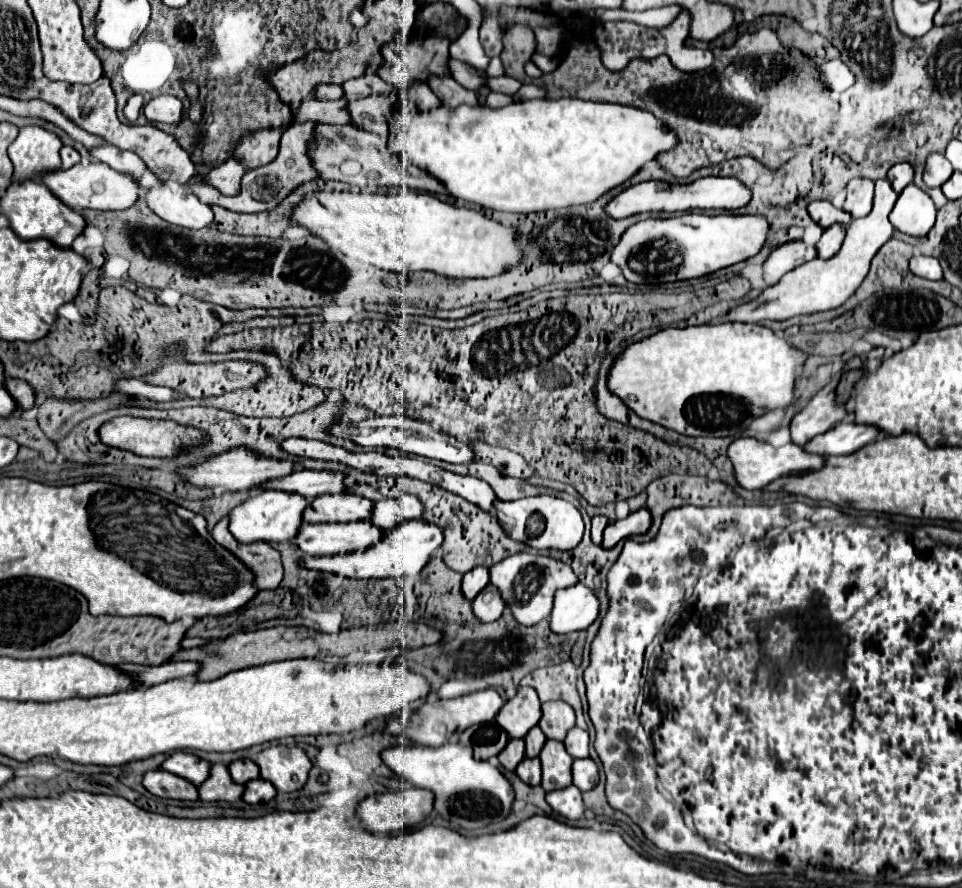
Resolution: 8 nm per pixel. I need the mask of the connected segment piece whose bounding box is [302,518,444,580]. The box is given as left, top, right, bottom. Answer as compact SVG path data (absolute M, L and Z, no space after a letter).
M410 520L404 522L396 528L392 528L378 544L364 552L352 552L352 554L340 554L340 556L304 556L302 566L314 568L314 570L324 570L324 572L334 572L340 576L348 578L396 578L402 580L406 576L414 576L422 572L422 568L432 560L436 550L442 546L444 532L442 528L436 528L436 524L430 524L428 520Z

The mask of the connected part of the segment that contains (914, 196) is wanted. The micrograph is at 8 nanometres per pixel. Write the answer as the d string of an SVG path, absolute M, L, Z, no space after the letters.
M914 184L902 190L894 210L890 212L890 222L894 228L910 236L926 236L934 226L934 218L936 206L932 198Z

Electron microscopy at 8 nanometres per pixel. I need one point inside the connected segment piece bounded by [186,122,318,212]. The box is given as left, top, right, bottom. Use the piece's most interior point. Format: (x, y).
(265, 187)

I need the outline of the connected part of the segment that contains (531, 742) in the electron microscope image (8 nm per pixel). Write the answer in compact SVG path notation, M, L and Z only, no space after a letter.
M534 726L534 728L526 734L524 742L526 742L526 756L528 756L528 758L536 758L536 756L540 754L544 742L546 742L546 736L544 736L544 732L542 732L538 726Z

